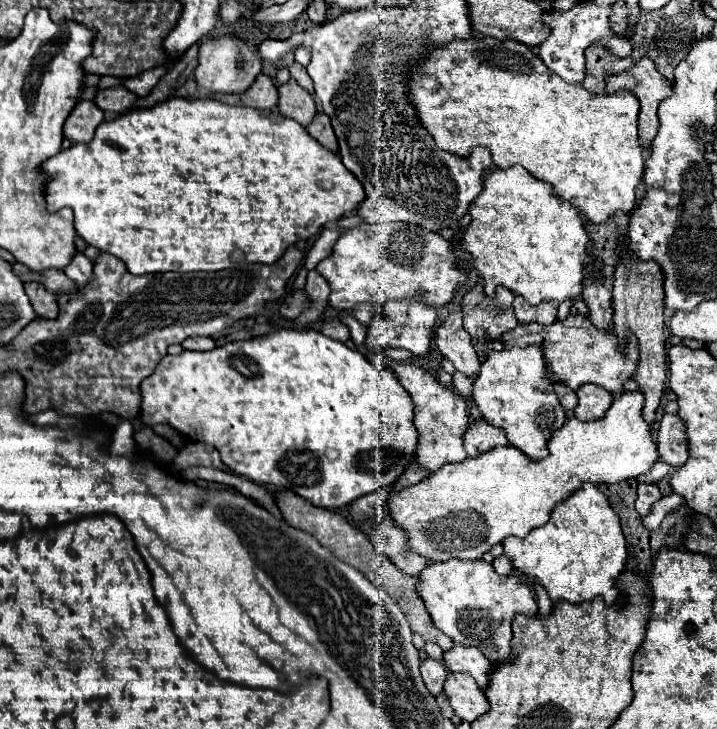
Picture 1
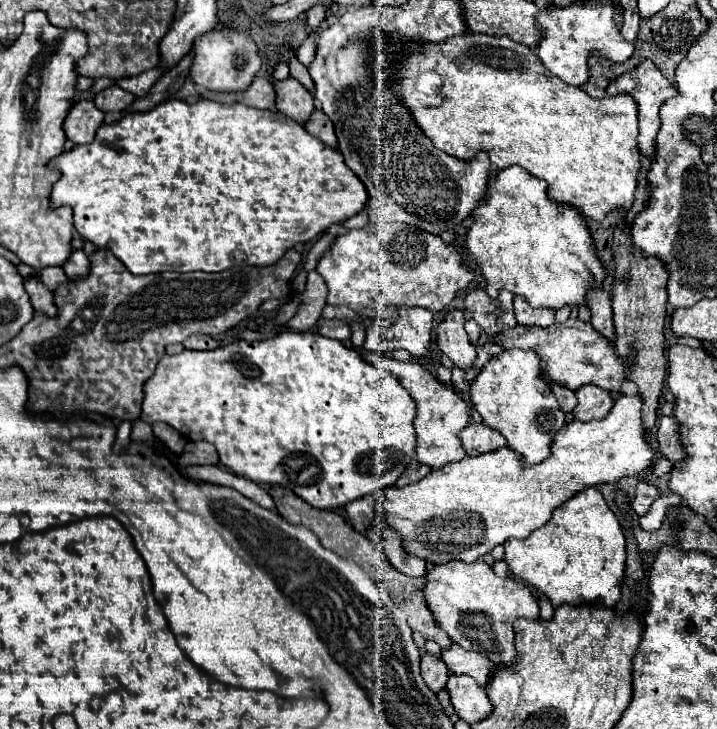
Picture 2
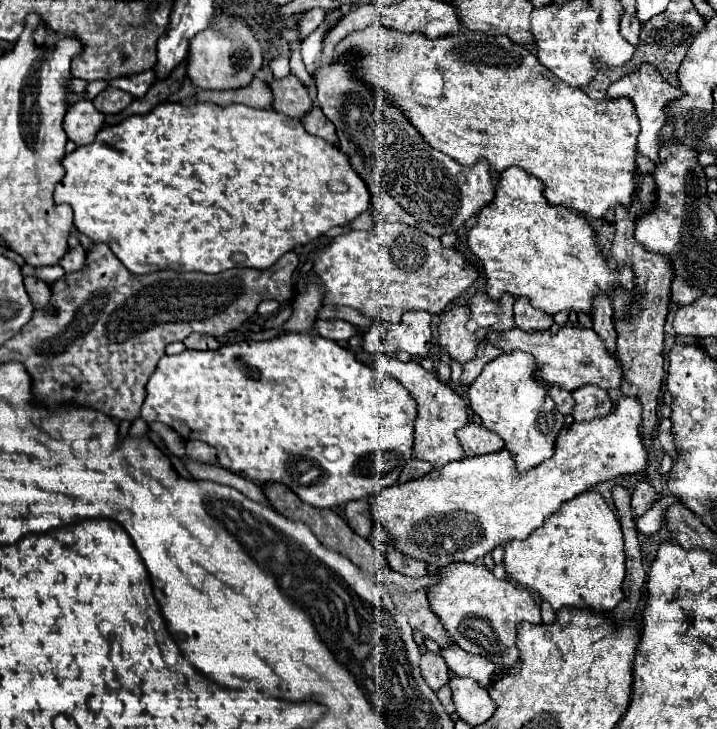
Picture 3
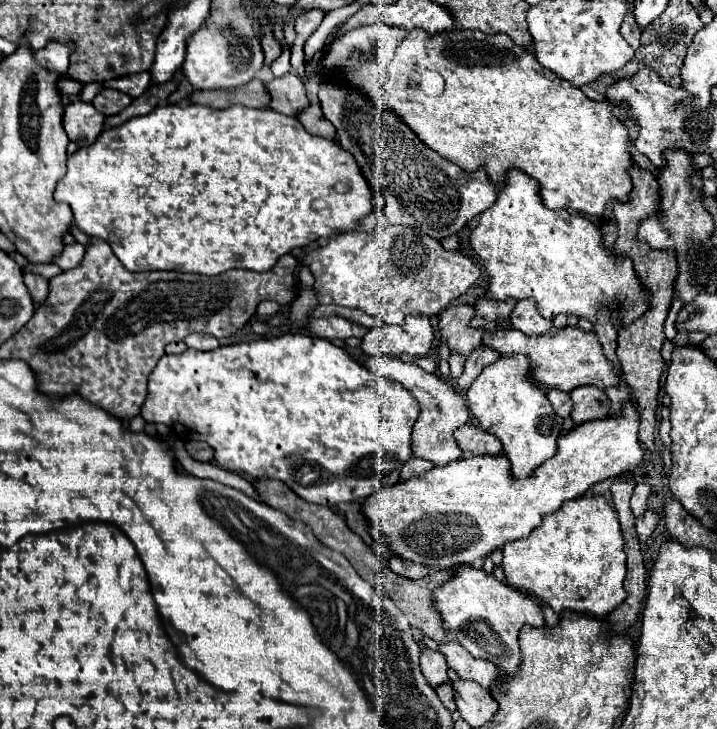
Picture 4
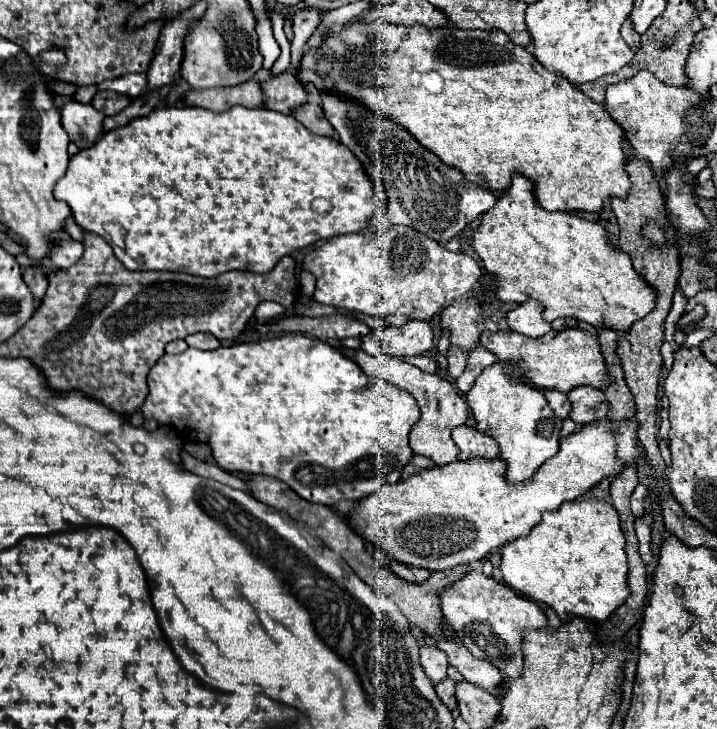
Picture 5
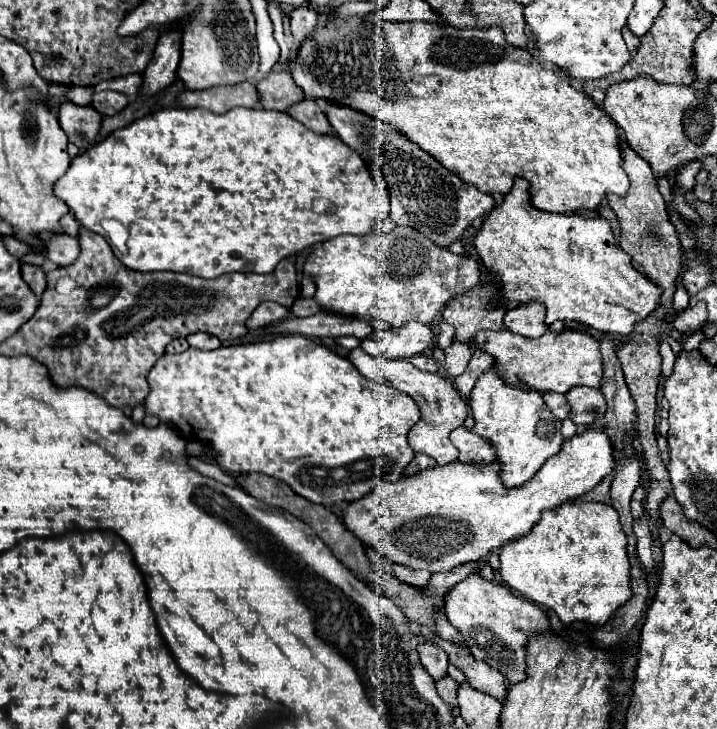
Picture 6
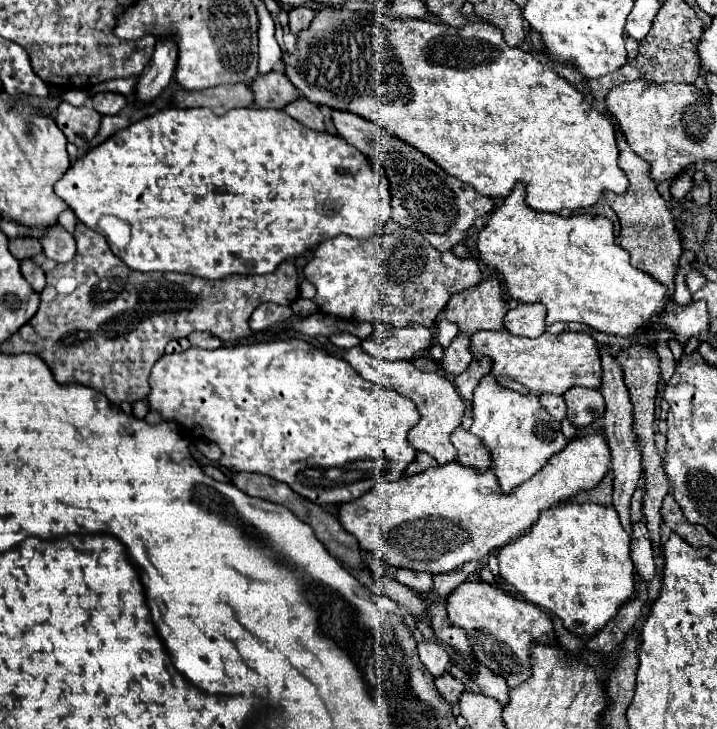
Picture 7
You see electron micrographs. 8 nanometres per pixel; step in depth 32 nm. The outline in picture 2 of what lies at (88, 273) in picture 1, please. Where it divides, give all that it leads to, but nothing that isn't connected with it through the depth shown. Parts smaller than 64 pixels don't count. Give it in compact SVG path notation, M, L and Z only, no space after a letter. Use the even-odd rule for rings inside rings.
M72 250L72 254L68 256L68 260L64 262L62 268L68 278L82 278L88 274L90 262L88 262L88 256L84 254L84 250Z

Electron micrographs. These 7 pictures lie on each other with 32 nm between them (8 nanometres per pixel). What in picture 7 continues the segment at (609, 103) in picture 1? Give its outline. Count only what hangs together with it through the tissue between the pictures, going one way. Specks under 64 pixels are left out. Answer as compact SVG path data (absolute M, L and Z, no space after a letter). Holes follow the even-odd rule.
M464 4L464 8L462 8L462 14L468 18L468 22L462 28L452 28L452 26L446 26L438 20L420 20L420 18L396 20L396 18L376 14L376 12L384 12L384 10L364 10L364 12L360 12L360 10L334 8L334 6L322 6L322 8L316 10L312 24L306 30L298 32L294 48L280 58L282 64L284 64L284 74L296 86L300 96L310 100L312 104L328 106L328 108L340 110L340 112L352 112L356 116L362 116L362 118L374 122L376 126L380 126L390 136L414 146L418 152L428 156L446 174L470 184L478 194L488 196L488 198L506 198L518 182L524 182L526 184L526 204L532 210L562 214L564 210L594 206L602 198L604 190L610 190L610 192L616 192L616 194L626 192L628 178L624 176L624 172L618 166L616 130L610 124L610 120L602 112L598 112L592 104L588 104L588 100L584 100L584 96L580 96L580 92L576 92L576 88L572 88L572 84L568 84L562 76L552 72L552 68L544 66L540 60L536 60L534 54L508 46L498 28L494 28L488 22L482 22L474 14L472 4Z

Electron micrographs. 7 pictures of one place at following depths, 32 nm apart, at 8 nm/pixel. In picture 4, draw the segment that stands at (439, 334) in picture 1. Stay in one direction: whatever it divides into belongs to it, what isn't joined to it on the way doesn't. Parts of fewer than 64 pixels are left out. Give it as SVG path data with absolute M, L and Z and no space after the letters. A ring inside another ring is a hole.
M454 304L440 314L440 334L448 342L452 352L462 354L464 358L472 354L472 348L480 346L484 330L498 330L496 322L490 322L482 328L472 328L470 320L474 318L472 304Z

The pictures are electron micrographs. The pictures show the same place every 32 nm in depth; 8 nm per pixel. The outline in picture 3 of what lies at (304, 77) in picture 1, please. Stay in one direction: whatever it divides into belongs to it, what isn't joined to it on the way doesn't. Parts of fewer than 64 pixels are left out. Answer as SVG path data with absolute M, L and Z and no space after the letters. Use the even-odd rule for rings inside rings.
M296 48L296 50L292 50L292 56L290 56L290 68L292 68L292 74L294 76L298 76L304 84L308 84L310 82L310 74L306 72L306 68L304 68L304 62L302 62L302 54L300 54L300 50Z

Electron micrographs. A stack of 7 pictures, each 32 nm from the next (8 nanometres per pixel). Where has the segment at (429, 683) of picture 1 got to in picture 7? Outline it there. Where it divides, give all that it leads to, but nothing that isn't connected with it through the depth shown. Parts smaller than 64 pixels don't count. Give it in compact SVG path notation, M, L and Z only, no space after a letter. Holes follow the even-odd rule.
M428 638L418 640L418 654L420 654L422 664L428 668L432 676L442 676L450 664L450 656L444 650L444 646Z

